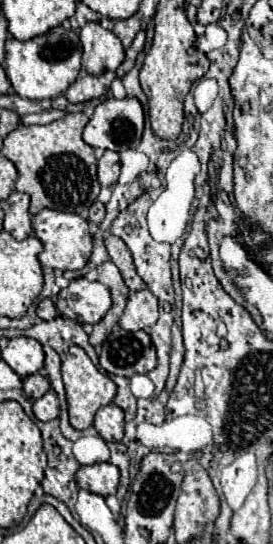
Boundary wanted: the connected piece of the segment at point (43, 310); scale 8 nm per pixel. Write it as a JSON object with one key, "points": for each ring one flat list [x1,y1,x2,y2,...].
{"points":[[45,298,45,300,41,300,39,304,37,304,37,316,41,318,41,320,53,320,55,316,57,316,57,312,55,312,55,304,49,300,49,298]]}

